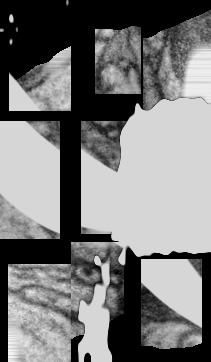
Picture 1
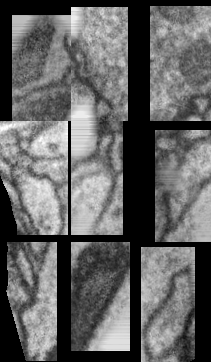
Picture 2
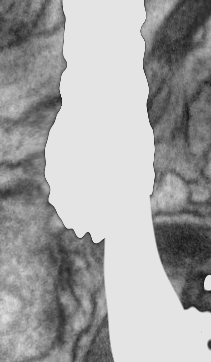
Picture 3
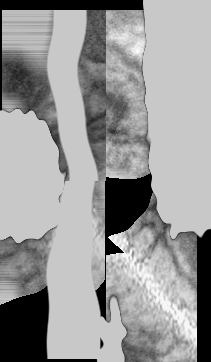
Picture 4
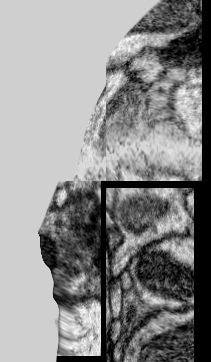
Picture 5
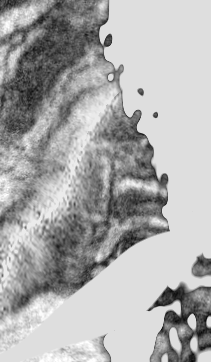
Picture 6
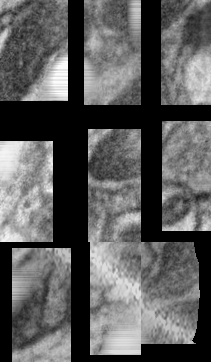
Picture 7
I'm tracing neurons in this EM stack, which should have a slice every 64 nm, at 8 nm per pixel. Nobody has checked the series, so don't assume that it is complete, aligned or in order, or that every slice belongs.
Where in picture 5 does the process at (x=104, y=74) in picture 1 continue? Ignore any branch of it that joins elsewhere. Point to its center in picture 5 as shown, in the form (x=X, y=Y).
(x=139, y=222)

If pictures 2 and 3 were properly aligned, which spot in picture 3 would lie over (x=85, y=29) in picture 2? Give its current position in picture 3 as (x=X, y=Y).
(x=50, y=299)

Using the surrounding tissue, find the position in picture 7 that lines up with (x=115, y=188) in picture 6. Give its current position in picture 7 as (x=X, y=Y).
(x=113, y=220)

